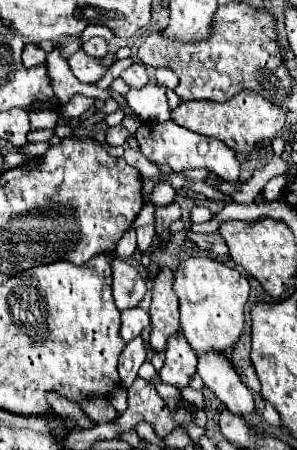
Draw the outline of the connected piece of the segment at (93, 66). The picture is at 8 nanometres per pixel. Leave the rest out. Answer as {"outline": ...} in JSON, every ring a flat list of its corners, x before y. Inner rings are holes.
{"outline":[[121,47,117,53,107,53,105,57,97,59,97,57,89,57,87,53,83,51,77,51,75,55,71,55,67,61,75,73,75,77,83,83,97,83,103,79,103,75,109,71,109,67,115,63,115,61,121,61,121,59,127,59,131,55,131,49,129,47]]}

